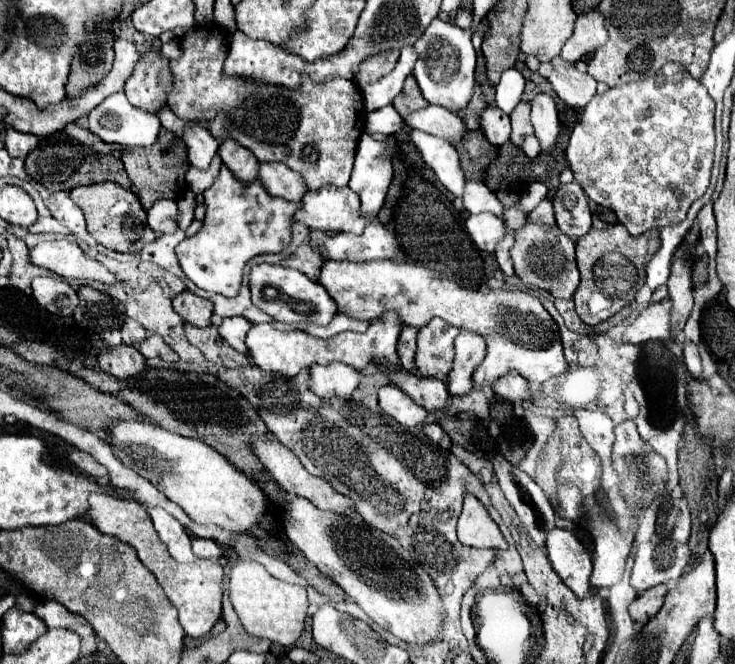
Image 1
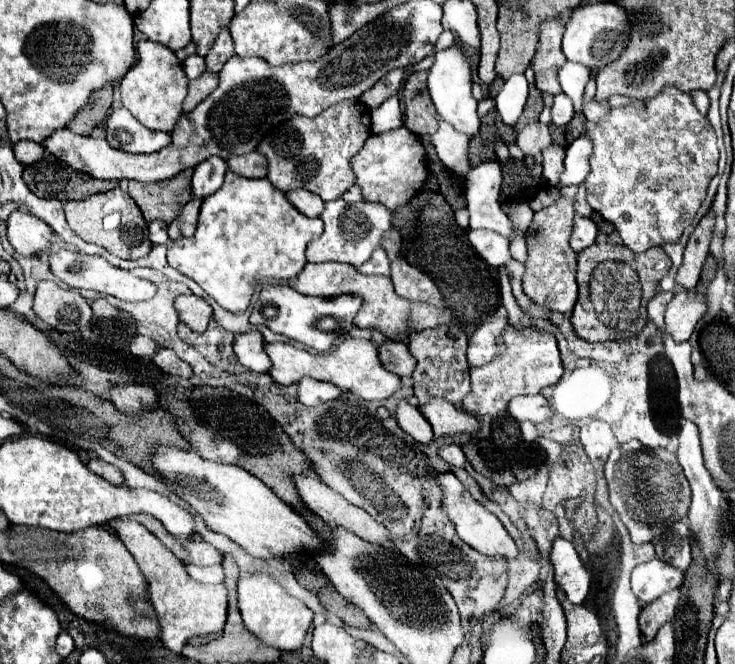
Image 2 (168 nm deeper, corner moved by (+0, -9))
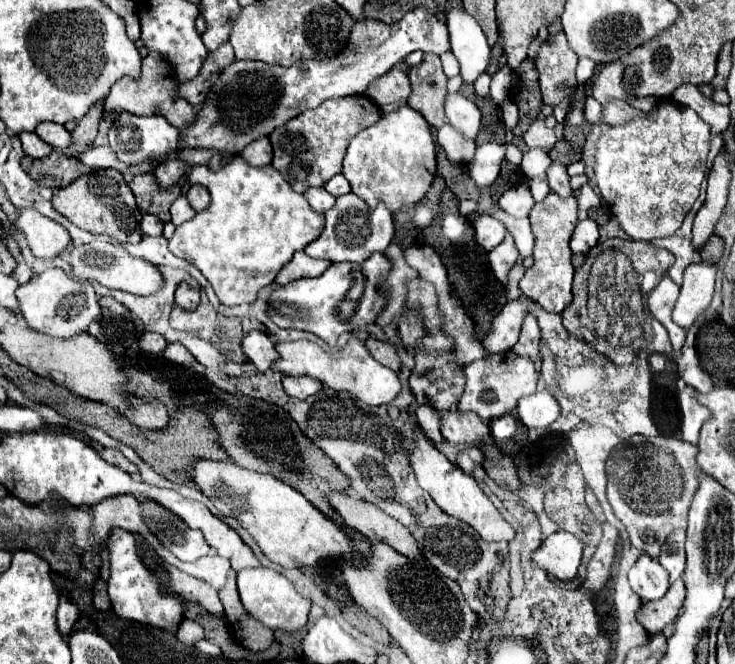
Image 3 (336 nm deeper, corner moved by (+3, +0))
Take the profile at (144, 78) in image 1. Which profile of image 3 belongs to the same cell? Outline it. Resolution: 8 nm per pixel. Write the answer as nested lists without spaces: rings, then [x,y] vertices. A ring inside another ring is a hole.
[[[150,51],[144,59],[142,59],[142,73],[138,79],[132,79],[132,77],[122,77],[118,79],[106,101],[104,101],[104,107],[106,111],[114,111],[114,109],[120,109],[120,111],[128,111],[128,113],[134,113],[134,115],[140,115],[140,117],[150,117],[150,115],[162,115],[164,119],[168,119],[168,123],[172,123],[174,127],[178,129],[186,129],[188,123],[194,121],[194,107],[182,99],[176,89],[178,89],[178,77],[174,73],[174,69],[170,67],[170,63],[156,51]]]

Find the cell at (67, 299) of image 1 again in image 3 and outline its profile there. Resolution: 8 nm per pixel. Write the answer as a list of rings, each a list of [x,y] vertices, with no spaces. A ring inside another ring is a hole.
[[[46,269],[44,273],[32,277],[26,285],[20,285],[16,295],[28,325],[52,337],[84,333],[86,327],[100,317],[100,305],[94,287],[88,281],[68,277],[62,269]]]

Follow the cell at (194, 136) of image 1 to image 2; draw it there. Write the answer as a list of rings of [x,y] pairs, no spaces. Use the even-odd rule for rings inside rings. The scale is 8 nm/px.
[[[211,156],[199,166],[195,166],[193,174],[193,196],[205,200],[213,192],[217,192],[223,184],[223,176],[227,172],[227,162],[219,156]]]

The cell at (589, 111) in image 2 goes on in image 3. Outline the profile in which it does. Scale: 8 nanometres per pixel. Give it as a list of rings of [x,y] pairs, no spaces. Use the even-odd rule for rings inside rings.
[[[612,99],[603,105],[602,122],[608,125],[619,125],[627,123],[634,115],[645,115],[641,111],[632,108],[626,101]]]

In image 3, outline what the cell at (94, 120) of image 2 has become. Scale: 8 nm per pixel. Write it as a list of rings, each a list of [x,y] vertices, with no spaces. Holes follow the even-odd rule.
[[[100,99],[98,103],[94,103],[90,107],[90,111],[82,119],[66,123],[66,129],[74,135],[74,141],[76,141],[74,151],[84,151],[94,143],[94,137],[98,133],[98,123],[100,123],[102,115],[104,115],[104,101]]]

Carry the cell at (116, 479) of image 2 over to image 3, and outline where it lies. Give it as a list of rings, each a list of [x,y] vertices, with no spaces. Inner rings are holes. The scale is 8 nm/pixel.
[[[100,449],[100,457],[102,457],[106,463],[110,463],[110,465],[114,465],[114,467],[118,467],[118,469],[130,473],[130,475],[136,475],[136,473],[138,473],[136,467],[134,467],[118,449]]]

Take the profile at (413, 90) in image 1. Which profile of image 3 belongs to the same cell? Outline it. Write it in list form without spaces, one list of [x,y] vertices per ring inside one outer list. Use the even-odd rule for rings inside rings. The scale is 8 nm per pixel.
[[[424,53],[424,59],[418,67],[408,71],[412,93],[408,105],[418,111],[432,127],[444,123],[444,91],[446,75],[440,65],[440,57],[434,53]]]

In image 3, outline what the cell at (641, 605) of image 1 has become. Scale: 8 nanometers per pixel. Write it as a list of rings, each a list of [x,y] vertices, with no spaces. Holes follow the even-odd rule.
[[[678,579],[670,585],[670,589],[666,591],[666,595],[662,599],[642,603],[636,617],[650,635],[662,633],[666,625],[676,621],[680,607],[684,603],[684,597],[686,597],[686,587],[684,587],[684,581]]]

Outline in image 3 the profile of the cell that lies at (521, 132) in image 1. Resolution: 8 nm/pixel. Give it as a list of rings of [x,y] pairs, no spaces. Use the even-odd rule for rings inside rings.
[[[534,119],[532,125],[528,127],[528,131],[524,133],[524,143],[528,147],[540,147],[544,151],[550,151],[552,145],[556,143],[556,135],[552,129],[548,129],[544,125],[542,119]]]

